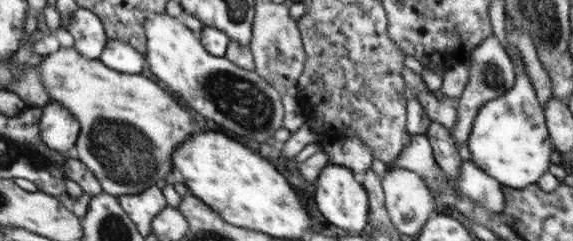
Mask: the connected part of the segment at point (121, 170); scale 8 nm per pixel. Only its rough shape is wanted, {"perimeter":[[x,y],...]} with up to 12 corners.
{"perimeter":[[74,47],[36,68],[116,197],[166,181],[203,130],[143,73]]}

